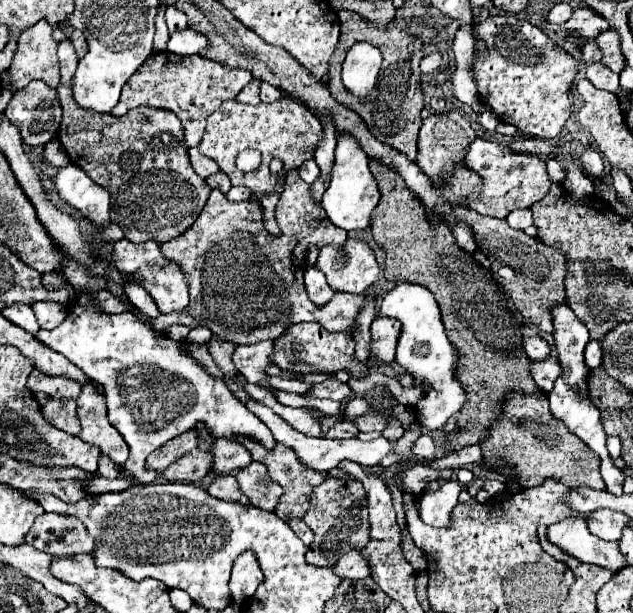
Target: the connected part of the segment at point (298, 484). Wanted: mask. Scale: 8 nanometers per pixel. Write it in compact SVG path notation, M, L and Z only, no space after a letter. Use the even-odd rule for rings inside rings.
M234 436L234 438L238 438L238 442L242 446L246 446L246 450L252 454L254 460L266 464L270 478L284 488L284 494L282 494L278 506L274 508L274 512L282 520L288 520L292 516L302 518L306 514L306 508L310 508L310 492L314 492L314 488L318 484L322 484L322 480L328 480L330 474L328 472L310 472L310 468L302 468L302 464L298 464L298 458L294 456L294 452L290 452L290 448L286 448L284 444L278 444L276 442L274 452L266 452L266 448L262 448L262 444L258 444L256 440L250 440L248 436Z

